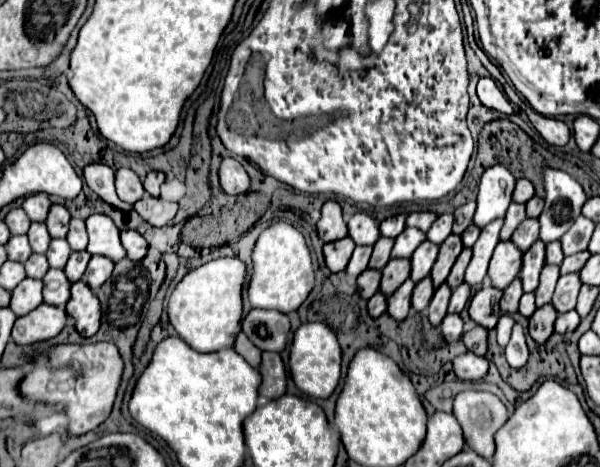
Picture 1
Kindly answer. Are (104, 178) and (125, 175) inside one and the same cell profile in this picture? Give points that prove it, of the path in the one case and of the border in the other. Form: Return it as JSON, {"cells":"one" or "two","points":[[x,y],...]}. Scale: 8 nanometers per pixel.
{"cells":"two","points":[[116,171],[116,193],[119,195],[119,198],[123,202],[130,204],[132,207]]}

